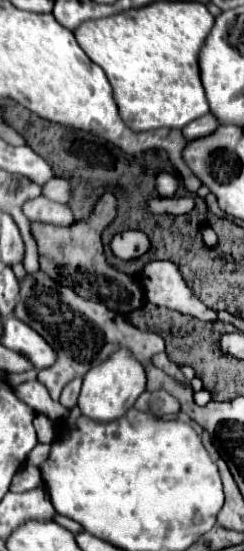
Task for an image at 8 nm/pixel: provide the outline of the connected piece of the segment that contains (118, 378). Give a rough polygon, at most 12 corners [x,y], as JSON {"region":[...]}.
{"region":[[130,348],[84,376],[78,406],[98,422],[124,416],[148,382]]}

